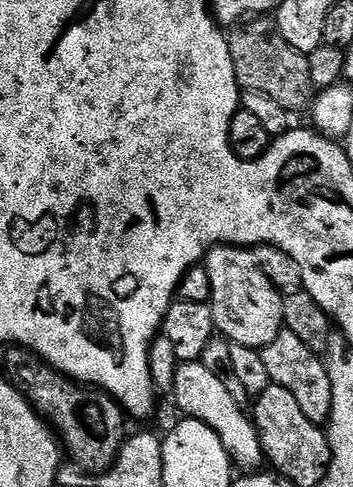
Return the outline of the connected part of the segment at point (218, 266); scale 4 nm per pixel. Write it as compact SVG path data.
M219 245L206 252L204 266L211 277L213 298L234 322L234 343L265 349L286 327L283 292L274 286L258 260L257 250L246 245Z

